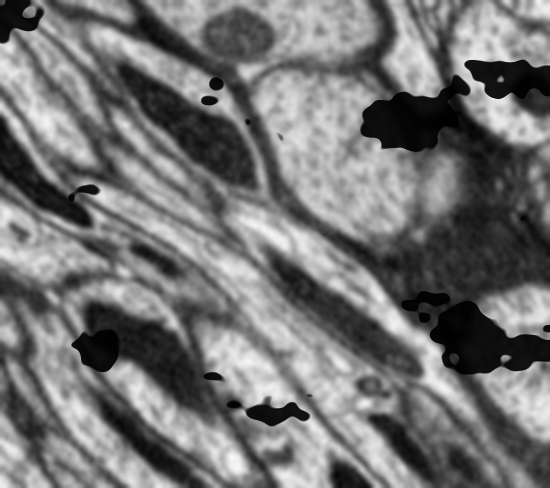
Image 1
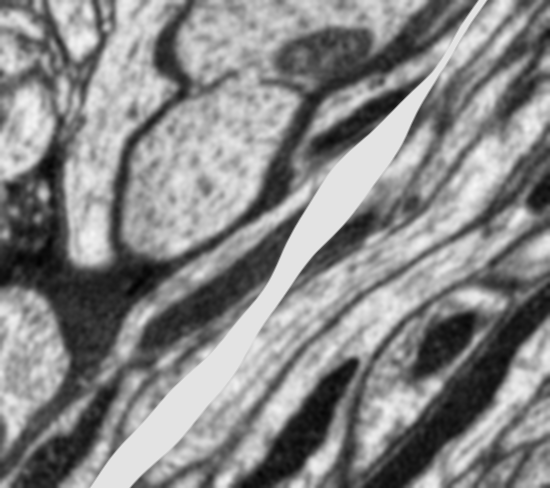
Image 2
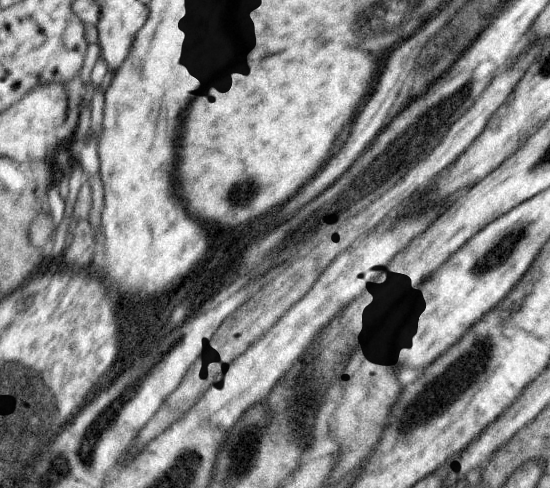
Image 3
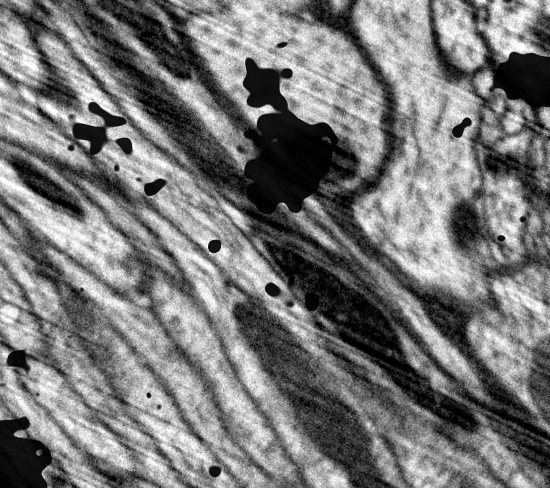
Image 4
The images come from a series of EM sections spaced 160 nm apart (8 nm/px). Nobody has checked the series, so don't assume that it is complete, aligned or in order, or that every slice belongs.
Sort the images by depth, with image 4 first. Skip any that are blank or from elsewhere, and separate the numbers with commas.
4, 3, 2, 1

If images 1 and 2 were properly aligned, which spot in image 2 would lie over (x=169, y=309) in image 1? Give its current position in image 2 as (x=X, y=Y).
(x=367, y=359)

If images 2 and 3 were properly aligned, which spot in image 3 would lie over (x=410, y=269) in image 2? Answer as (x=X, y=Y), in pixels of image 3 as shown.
(x=421, y=228)

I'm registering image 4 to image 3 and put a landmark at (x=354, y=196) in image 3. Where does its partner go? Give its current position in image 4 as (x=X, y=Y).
(x=237, y=173)

